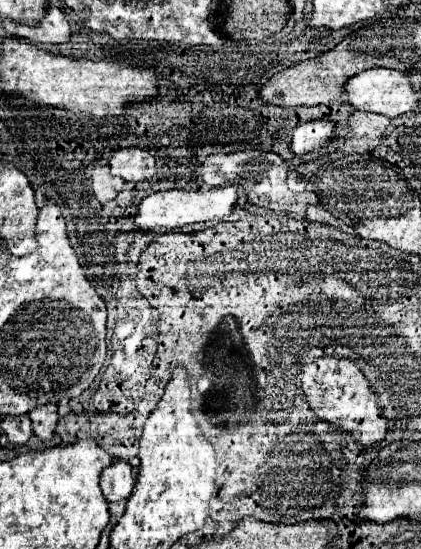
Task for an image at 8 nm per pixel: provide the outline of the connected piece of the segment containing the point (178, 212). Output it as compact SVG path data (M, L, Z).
M217 187L209 191L161 191L145 197L139 205L139 213L135 217L135 223L139 229L153 229L153 227L165 227L165 229L177 229L189 223L199 223L199 221L211 221L211 219L221 219L231 215L231 209L237 203L237 191L231 191L231 187Z

